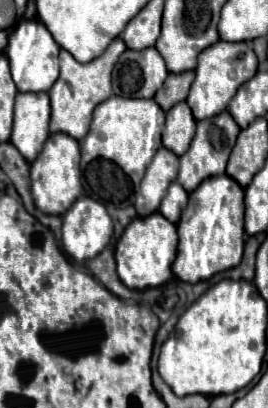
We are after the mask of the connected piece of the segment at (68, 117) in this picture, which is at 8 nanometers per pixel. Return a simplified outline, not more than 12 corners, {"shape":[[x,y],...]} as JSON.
{"shape":[[115,38],[81,64],[61,50],[49,132],[83,140],[125,52]]}

